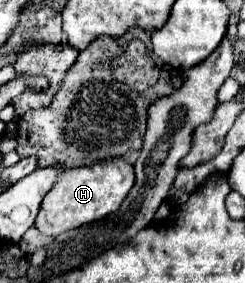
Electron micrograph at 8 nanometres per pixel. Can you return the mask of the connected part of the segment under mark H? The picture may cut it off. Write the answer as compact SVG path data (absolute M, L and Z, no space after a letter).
M122 156L118 158L108 158L104 162L94 162L90 166L80 166L80 168L70 168L66 170L58 182L50 188L46 198L42 200L36 228L42 234L48 236L58 236L66 230L102 220L104 216L112 214L118 210L130 188L134 186L135 173L132 164L126 162Z

